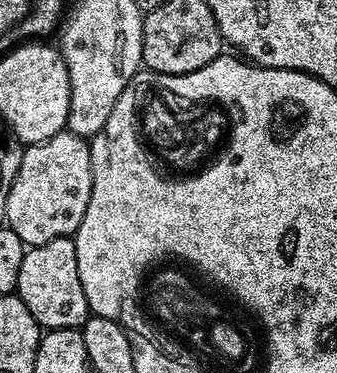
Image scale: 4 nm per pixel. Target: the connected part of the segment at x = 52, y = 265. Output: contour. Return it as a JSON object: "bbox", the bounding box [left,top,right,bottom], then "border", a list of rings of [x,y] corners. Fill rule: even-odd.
{"bbox":[16,237,91,330],"border":[[[73,237],[48,240],[48,244],[31,246],[25,251],[20,260],[20,272],[16,296],[32,312],[39,327],[46,330],[77,330],[91,317],[88,296],[84,296],[84,284],[80,284],[80,268],[76,268],[76,244]]]}

